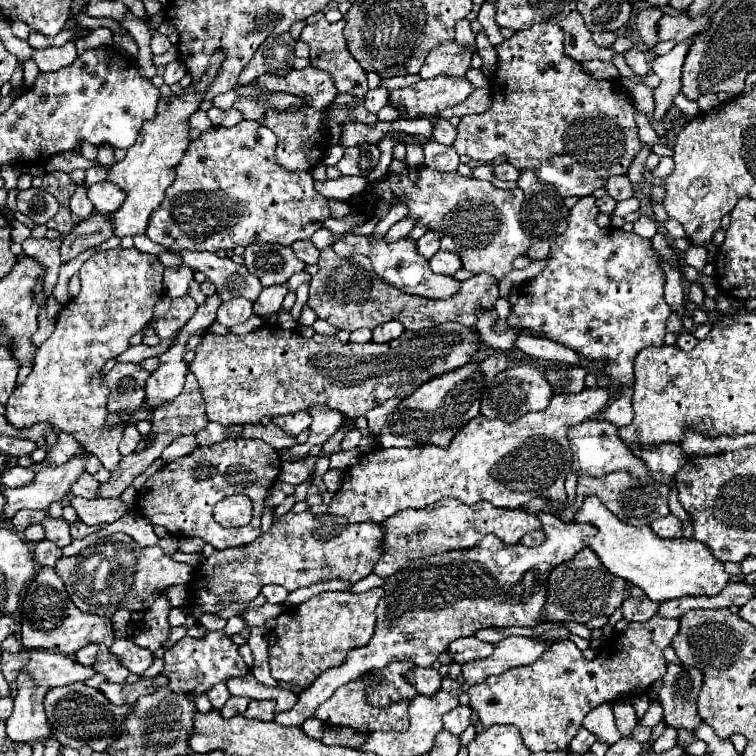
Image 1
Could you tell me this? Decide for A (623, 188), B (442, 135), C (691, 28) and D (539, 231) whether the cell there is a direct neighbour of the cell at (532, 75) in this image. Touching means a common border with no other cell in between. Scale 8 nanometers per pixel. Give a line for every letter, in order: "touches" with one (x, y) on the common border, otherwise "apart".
A: touches (610, 175)
B: touches (456, 136)
C: apart
D: touches (544, 183)

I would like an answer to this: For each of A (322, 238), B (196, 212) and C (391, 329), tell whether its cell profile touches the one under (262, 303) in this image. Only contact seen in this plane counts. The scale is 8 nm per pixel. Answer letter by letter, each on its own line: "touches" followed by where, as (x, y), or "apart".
A: apart
B: apart
C: apart

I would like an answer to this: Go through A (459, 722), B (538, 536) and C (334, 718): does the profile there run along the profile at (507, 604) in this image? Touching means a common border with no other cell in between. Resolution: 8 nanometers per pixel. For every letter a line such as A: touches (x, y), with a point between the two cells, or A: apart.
A: apart
B: touches (538, 545)
C: touches (331, 695)

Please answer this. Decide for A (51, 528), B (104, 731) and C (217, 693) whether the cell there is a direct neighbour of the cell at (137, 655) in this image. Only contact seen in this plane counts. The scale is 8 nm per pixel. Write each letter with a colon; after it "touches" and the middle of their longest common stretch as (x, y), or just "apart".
A: apart
B: apart
C: apart

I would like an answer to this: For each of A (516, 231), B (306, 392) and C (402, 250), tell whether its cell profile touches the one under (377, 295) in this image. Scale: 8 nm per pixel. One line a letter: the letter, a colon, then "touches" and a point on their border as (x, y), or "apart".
A: touches (488, 273)
B: touches (442, 323)
C: touches (390, 283)

